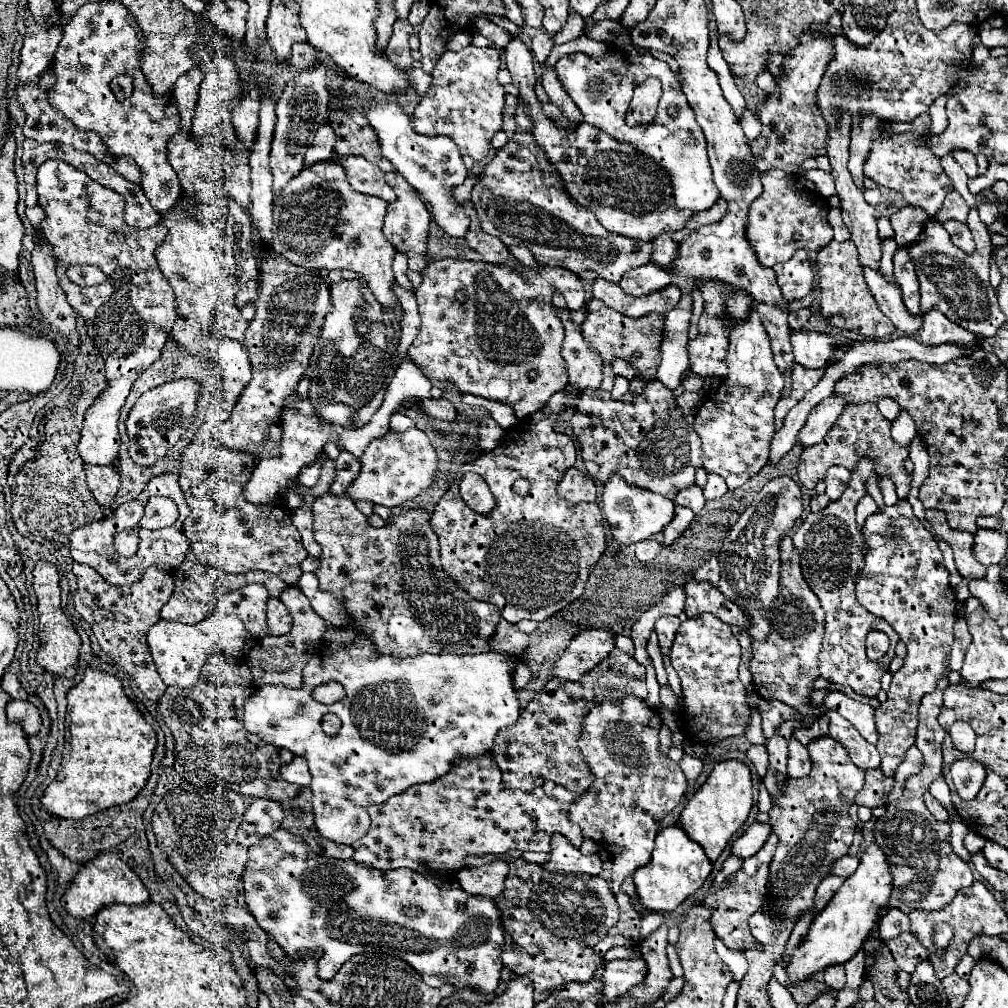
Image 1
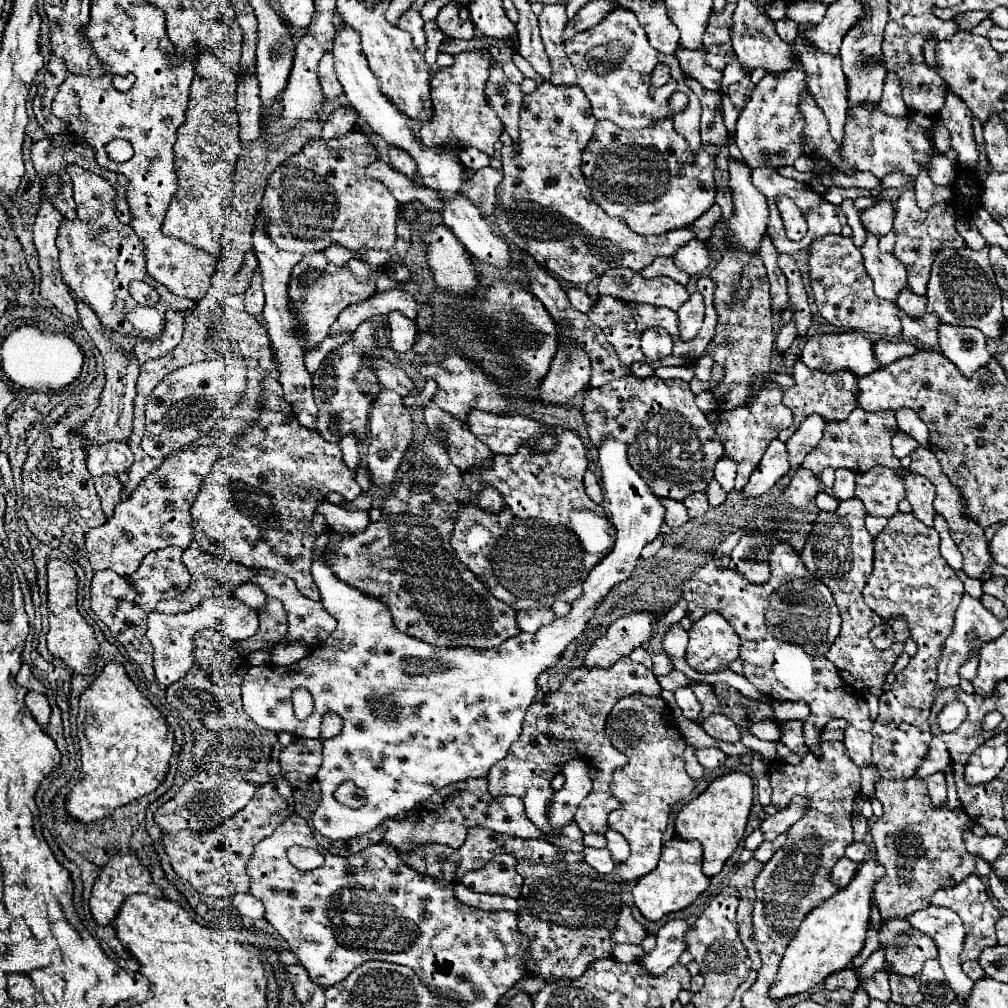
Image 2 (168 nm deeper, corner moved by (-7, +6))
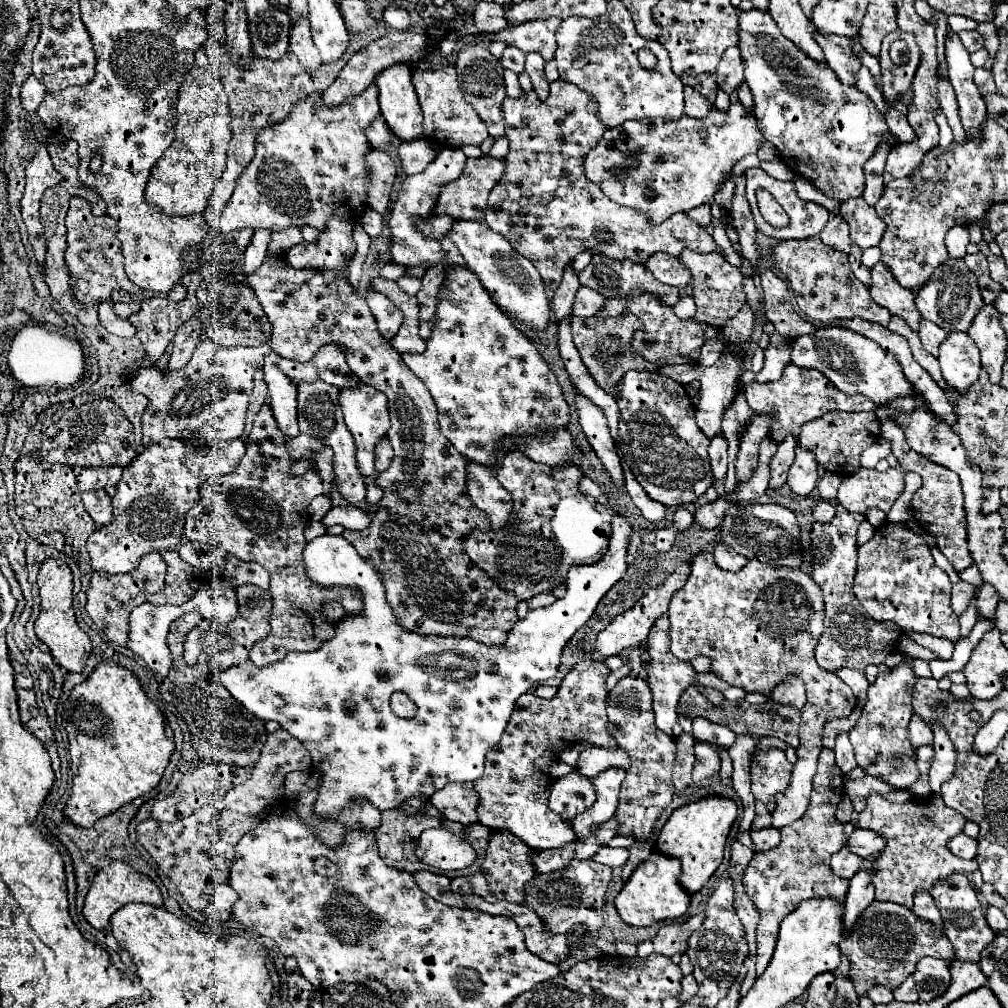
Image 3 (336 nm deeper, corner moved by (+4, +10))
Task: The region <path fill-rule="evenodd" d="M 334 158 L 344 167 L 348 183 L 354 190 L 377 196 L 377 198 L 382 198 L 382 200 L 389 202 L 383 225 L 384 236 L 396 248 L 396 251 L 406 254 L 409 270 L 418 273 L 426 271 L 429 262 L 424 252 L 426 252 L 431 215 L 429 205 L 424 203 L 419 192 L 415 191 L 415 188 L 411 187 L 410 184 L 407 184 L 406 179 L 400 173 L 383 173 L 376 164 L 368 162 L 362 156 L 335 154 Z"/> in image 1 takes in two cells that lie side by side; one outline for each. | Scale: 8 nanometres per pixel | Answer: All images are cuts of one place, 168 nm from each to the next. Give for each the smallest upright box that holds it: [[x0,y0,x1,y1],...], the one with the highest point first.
[[334,154,396,202],[383,172,431,273]]

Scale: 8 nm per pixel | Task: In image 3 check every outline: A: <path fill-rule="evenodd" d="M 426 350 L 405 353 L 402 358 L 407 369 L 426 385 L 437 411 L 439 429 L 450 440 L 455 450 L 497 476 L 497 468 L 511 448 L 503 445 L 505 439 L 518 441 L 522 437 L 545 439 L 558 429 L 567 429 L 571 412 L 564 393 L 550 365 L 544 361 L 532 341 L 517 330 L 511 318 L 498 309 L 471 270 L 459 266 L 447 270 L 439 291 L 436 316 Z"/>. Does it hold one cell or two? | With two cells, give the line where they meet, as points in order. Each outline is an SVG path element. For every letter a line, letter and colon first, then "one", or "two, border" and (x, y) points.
A: one

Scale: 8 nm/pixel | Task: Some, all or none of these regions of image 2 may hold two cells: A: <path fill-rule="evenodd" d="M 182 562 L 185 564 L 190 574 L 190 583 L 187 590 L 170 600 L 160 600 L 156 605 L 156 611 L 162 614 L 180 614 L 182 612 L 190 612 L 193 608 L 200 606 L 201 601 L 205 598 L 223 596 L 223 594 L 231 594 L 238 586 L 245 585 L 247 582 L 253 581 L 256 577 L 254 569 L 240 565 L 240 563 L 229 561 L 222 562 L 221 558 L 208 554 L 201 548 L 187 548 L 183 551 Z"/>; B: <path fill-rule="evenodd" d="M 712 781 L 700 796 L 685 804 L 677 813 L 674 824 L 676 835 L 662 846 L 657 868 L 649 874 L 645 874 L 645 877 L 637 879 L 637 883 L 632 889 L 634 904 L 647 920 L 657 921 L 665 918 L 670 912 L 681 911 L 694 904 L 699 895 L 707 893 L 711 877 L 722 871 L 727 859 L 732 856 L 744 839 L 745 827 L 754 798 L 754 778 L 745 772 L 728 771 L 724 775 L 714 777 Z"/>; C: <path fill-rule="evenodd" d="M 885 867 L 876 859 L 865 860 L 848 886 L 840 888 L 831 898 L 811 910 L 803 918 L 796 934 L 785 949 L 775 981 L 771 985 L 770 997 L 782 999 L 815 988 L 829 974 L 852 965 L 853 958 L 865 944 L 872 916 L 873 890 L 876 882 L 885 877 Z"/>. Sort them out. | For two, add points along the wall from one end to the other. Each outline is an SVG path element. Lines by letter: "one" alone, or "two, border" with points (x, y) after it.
A: one
B: two, border (676, 835), (683, 839), (696, 839), (700, 843), (703, 851), (702, 870), (710, 877)
C: one

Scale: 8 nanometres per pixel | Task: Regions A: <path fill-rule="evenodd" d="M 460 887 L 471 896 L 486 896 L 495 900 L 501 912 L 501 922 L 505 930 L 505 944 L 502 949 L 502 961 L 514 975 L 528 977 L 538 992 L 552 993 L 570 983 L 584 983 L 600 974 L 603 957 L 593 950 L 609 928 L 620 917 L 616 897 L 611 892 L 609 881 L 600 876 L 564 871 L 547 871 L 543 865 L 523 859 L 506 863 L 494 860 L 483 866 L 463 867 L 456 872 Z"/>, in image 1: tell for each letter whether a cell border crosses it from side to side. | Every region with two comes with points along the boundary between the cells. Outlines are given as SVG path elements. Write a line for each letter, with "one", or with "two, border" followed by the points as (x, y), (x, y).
A: two, border (508, 863), (504, 887), (502, 892), (494, 899)

